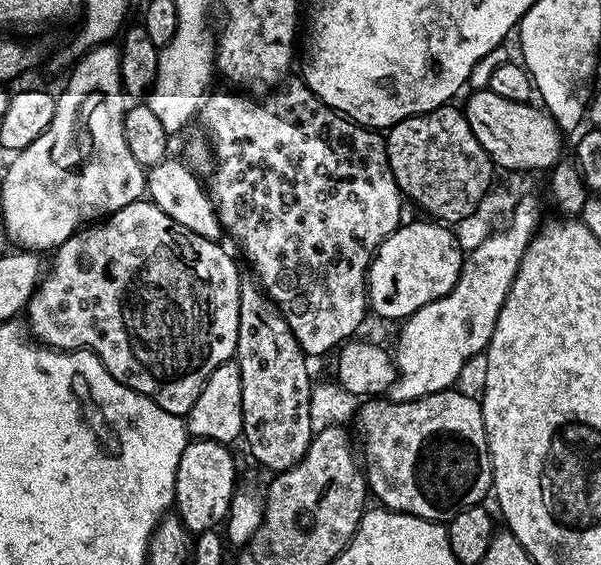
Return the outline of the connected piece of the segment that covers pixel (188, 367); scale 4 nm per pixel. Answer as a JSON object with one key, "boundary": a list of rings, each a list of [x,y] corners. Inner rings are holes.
{"boundary":[[[141,200],[134,204],[126,204],[126,208],[118,208],[118,212],[109,214],[103,220],[97,220],[67,238],[60,246],[55,247],[52,260],[52,271],[41,277],[40,285],[30,296],[26,307],[28,314],[27,329],[31,337],[39,345],[53,350],[91,350],[102,360],[102,364],[122,384],[126,384],[134,392],[154,400],[158,408],[171,414],[187,416],[190,408],[194,408],[194,400],[202,392],[210,372],[218,368],[223,362],[233,361],[236,345],[238,344],[238,312],[240,311],[240,280],[241,271],[236,271],[236,262],[220,247],[219,241],[198,236],[198,232],[190,232],[190,228],[182,228],[178,220],[170,220],[162,208],[158,208],[150,200]]]}

